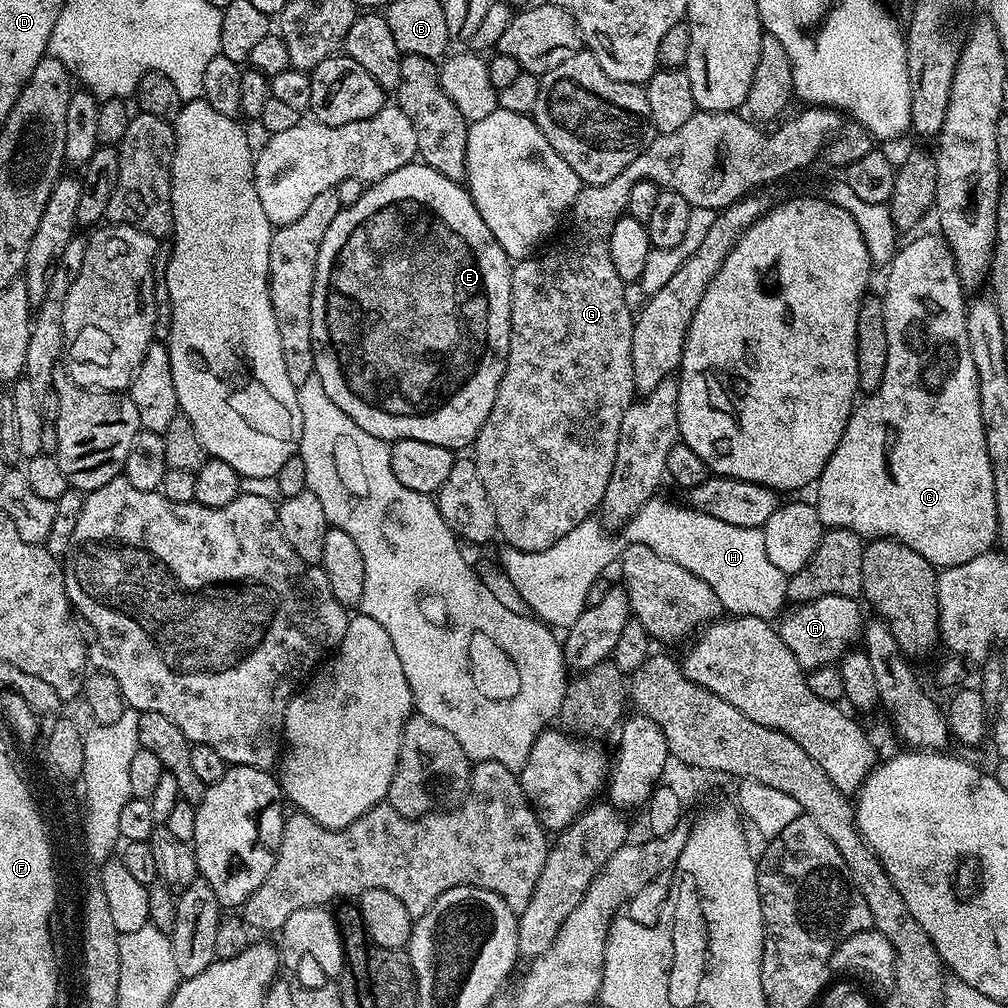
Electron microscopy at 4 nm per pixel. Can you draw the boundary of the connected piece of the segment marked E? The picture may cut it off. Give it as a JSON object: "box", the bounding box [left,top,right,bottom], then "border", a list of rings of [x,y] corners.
{"box":[310,162,512,450],"border":[[[413,162],[386,174],[386,178],[369,183],[358,202],[341,207],[338,218],[330,222],[326,238],[322,238],[322,250],[318,250],[318,266],[314,274],[314,294],[310,306],[312,341],[316,355],[315,376],[322,382],[322,390],[330,394],[330,402],[338,406],[362,430],[374,434],[379,440],[417,440],[434,446],[459,450],[473,443],[482,430],[482,422],[494,406],[498,386],[504,377],[510,346],[510,306],[512,305],[512,270],[510,258],[498,246],[490,234],[490,226],[478,214],[463,183],[438,174],[430,165]]]}

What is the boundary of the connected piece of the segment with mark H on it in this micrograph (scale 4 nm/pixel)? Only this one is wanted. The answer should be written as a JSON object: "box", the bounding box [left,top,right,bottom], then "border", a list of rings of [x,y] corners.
{"box":[630,499,788,621],"border":[[[660,499],[649,500],[631,521],[630,528],[636,531],[635,543],[650,546],[654,554],[670,558],[670,562],[678,562],[678,566],[690,570],[690,574],[698,574],[698,578],[702,578],[702,582],[706,582],[710,590],[718,594],[721,609],[725,613],[732,612],[728,614],[733,617],[753,616],[771,621],[785,607],[783,604],[786,604],[788,595],[788,577],[766,556],[766,542],[761,529],[730,526],[730,522],[718,522],[718,518],[698,512],[691,506],[679,508],[676,504],[667,504]]]}

